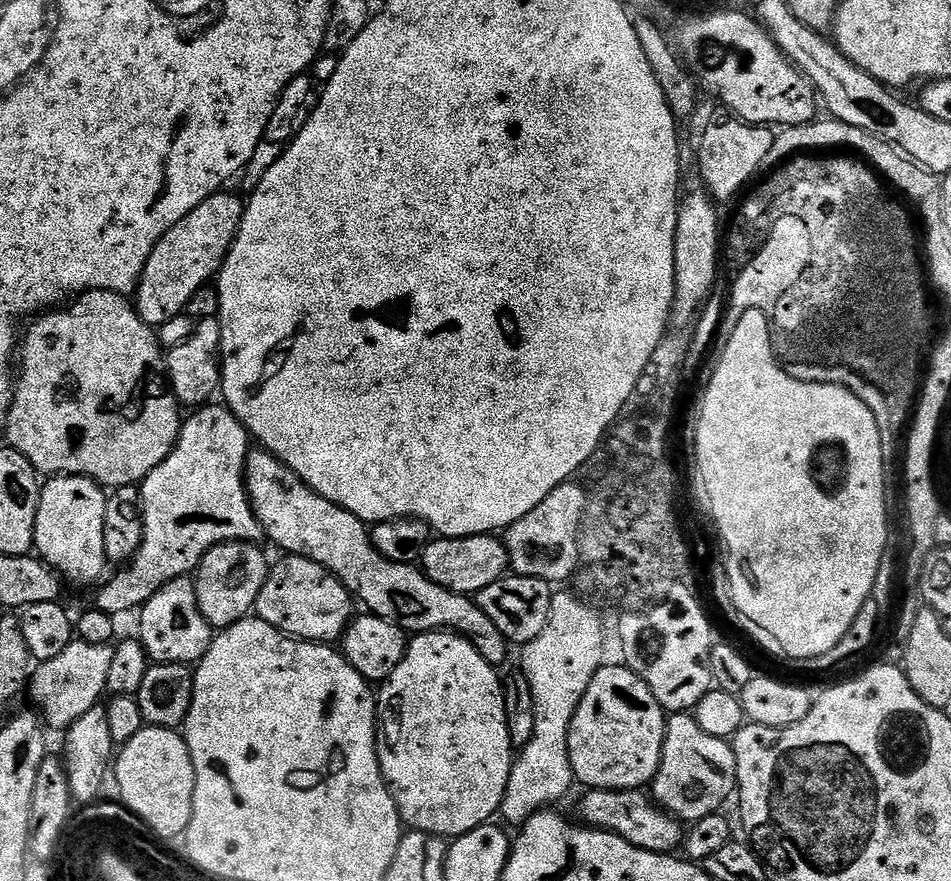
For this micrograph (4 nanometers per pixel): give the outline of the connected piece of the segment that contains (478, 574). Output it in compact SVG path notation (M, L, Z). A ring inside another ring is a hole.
M492 534L436 538L424 547L422 571L438 586L451 592L460 592L464 596L472 596L498 582L509 571L508 552L504 548L503 539Z

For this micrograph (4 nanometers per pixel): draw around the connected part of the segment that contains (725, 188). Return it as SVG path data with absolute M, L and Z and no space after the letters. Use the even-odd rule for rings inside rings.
M724 114L721 120L712 120L705 126L696 156L700 159L703 187L713 201L734 199L751 182L752 175L764 168L764 159L766 154L770 154L773 135L771 127L747 124L731 114Z

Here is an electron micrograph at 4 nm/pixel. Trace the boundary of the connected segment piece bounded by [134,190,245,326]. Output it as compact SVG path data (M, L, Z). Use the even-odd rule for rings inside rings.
M232 190L215 192L210 198L206 198L206 202L202 202L202 206L194 206L194 210L190 210L190 214L186 214L186 218L182 218L182 222L178 222L178 226L168 231L158 242L158 246L154 246L144 267L140 286L134 293L136 312L147 324L159 326L170 322L170 318L181 315L187 309L193 294L205 287L211 281L208 279L211 276L213 279L224 265L224 259L240 229L245 205L243 199L239 200L234 193L228 191Z

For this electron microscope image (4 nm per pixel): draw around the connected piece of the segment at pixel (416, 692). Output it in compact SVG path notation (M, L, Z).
M447 630L417 632L409 639L406 654L402 658L402 662L398 662L394 674L390 674L387 680L379 685L376 696L376 753L384 781L388 783L388 789L396 803L400 823L407 826L411 831L425 832L431 836L455 838L474 830L478 826L489 823L499 813L500 803L506 794L506 782L510 782L514 749L512 735L508 733L508 723L506 722L502 676L501 673L496 672L499 672L497 665L486 662L486 658L482 658L480 651L472 645L472 641L467 636L461 636L459 632Z

